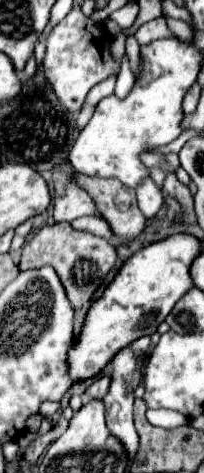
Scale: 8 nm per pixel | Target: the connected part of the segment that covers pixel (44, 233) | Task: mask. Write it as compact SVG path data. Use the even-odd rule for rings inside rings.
M55 222L43 226L25 246L23 246L23 258L21 258L21 270L27 268L39 268L39 266L53 266L59 274L67 296L73 304L73 308L81 308L83 304L91 302L91 296L103 282L105 274L115 266L115 246L109 244L105 238L99 238L89 232L79 232L69 226L69 222Z

